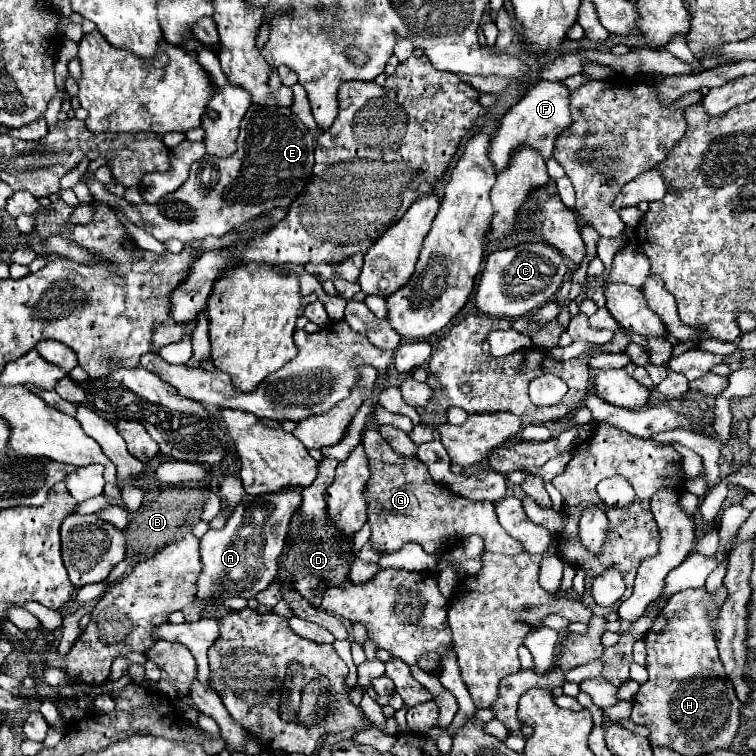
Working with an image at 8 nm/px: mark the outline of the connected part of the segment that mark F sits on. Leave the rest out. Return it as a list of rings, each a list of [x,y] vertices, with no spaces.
[[[538,81],[502,119],[502,125],[498,131],[492,135],[490,147],[488,147],[488,157],[494,165],[494,171],[500,173],[510,165],[512,153],[518,147],[530,147],[536,149],[544,159],[552,157],[554,151],[554,141],[560,135],[560,131],[568,129],[570,111],[568,111],[568,99],[570,91],[558,83],[558,81]]]

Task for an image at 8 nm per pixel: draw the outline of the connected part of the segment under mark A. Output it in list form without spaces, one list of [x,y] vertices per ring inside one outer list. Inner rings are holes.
[[[284,489],[280,493],[256,497],[246,495],[224,529],[210,529],[200,539],[202,571],[196,581],[196,601],[210,607],[228,597],[254,599],[256,593],[264,591],[276,579],[278,557],[286,543],[290,513],[300,503],[300,489]]]

